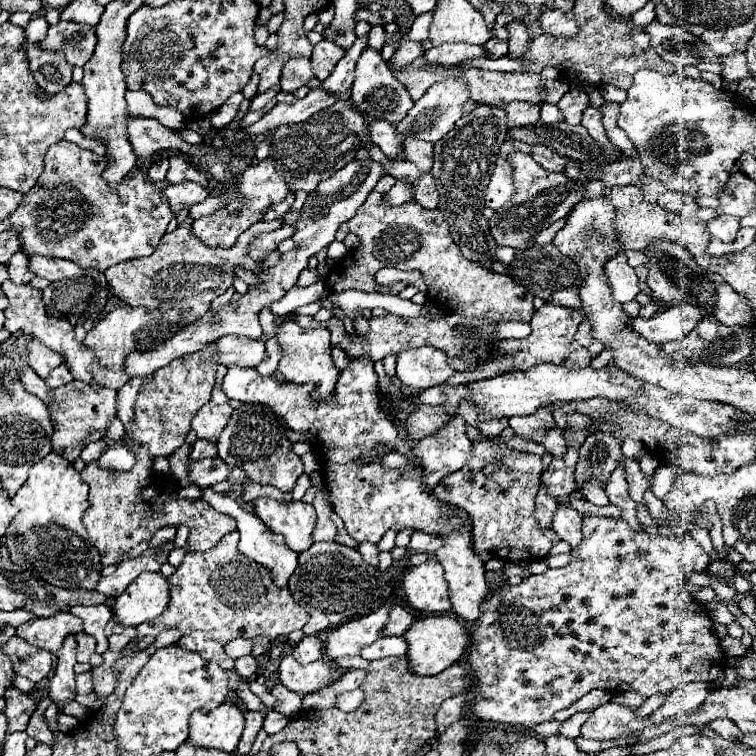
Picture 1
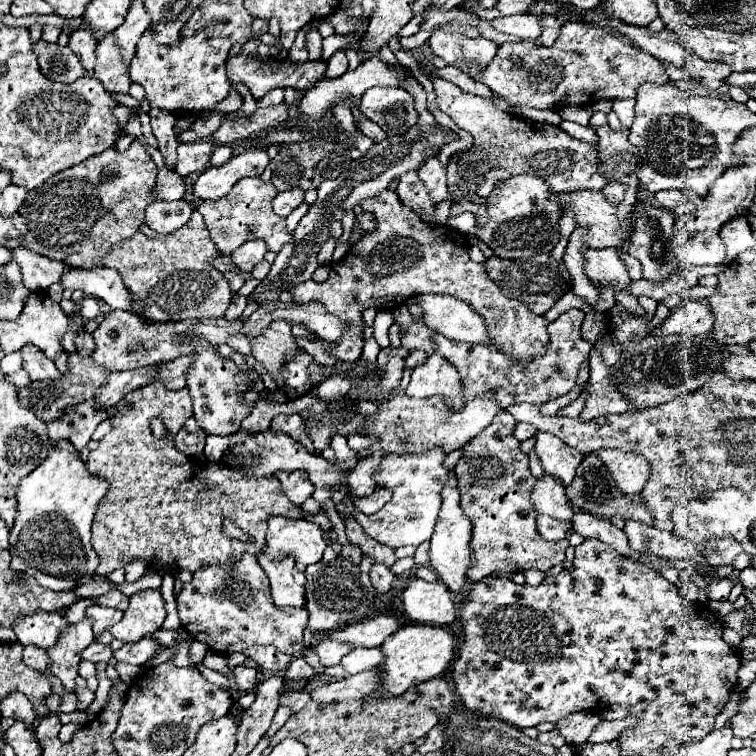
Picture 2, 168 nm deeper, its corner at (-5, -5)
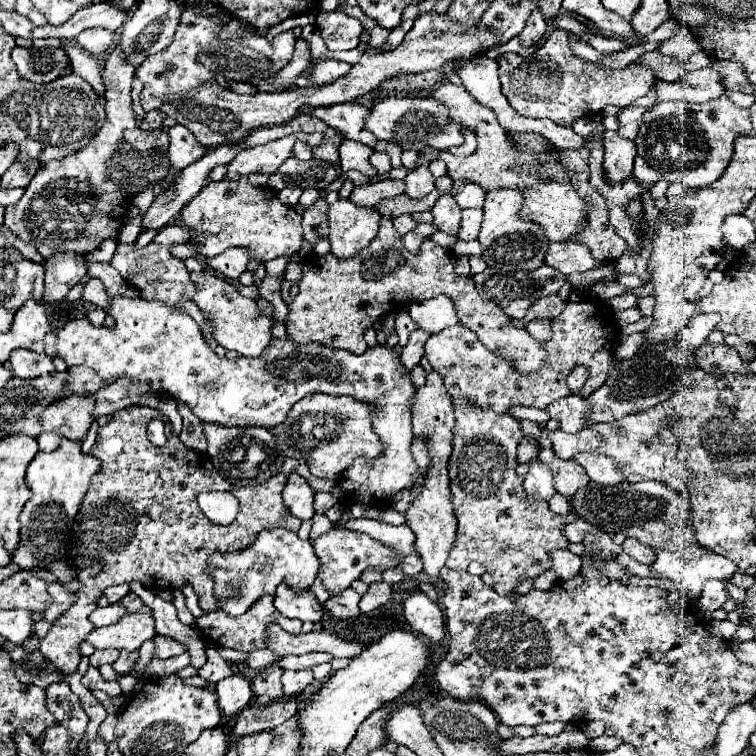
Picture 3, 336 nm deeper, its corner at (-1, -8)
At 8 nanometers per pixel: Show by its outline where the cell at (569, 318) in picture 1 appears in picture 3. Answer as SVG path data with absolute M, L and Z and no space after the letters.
M595 300L565 302L561 314L551 320L551 332L553 336L547 342L543 342L543 348L547 350L545 364L533 374L516 372L506 359L491 354L477 340L477 336L461 324L449 326L447 330L433 334L425 344L425 356L431 362L433 370L437 370L443 376L449 396L469 396L471 402L483 408L491 408L499 414L505 414L513 406L547 408L551 402L571 396L571 390L567 388L565 380L577 364L585 366L589 372L587 388L579 390L579 396L587 398L591 392L605 384L611 366L617 364L617 358L613 354L617 326L611 308Z

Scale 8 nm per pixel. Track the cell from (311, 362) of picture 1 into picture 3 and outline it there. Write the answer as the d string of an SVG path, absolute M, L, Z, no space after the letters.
M191 272L191 280L197 288L193 302L201 308L203 318L209 326L211 336L221 344L225 350L235 350L241 356L259 356L263 348L271 342L271 318L269 316L257 316L257 304L255 300L243 298L237 292L237 284L233 280L219 278L215 272Z

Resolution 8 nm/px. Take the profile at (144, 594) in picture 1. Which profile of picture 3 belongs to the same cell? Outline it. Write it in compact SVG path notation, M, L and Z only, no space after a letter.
M125 614L117 624L95 628L85 640L97 650L139 650L145 640L155 636L155 622L151 614Z

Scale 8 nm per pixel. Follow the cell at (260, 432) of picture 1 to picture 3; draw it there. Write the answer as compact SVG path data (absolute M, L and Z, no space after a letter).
M293 472L287 480L287 486L283 490L283 500L285 500L285 506L289 508L289 512L293 516L297 516L299 520L313 518L313 514L315 514L313 490L307 484L307 480L301 478L297 472Z

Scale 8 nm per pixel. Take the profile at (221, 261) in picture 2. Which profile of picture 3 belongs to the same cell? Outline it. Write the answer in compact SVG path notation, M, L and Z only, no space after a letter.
M173 244L171 246L171 254L175 256L175 258L181 258L181 260L185 260L185 258L197 258L197 246L193 246L193 244Z

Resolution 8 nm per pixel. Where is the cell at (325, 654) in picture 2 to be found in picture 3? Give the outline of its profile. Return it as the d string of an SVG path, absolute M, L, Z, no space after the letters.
M311 652L311 654L301 654L301 656L283 656L281 660L277 660L277 664L283 670L303 670L303 668L313 668L317 664L323 662L331 662L333 656L325 654L325 652Z

